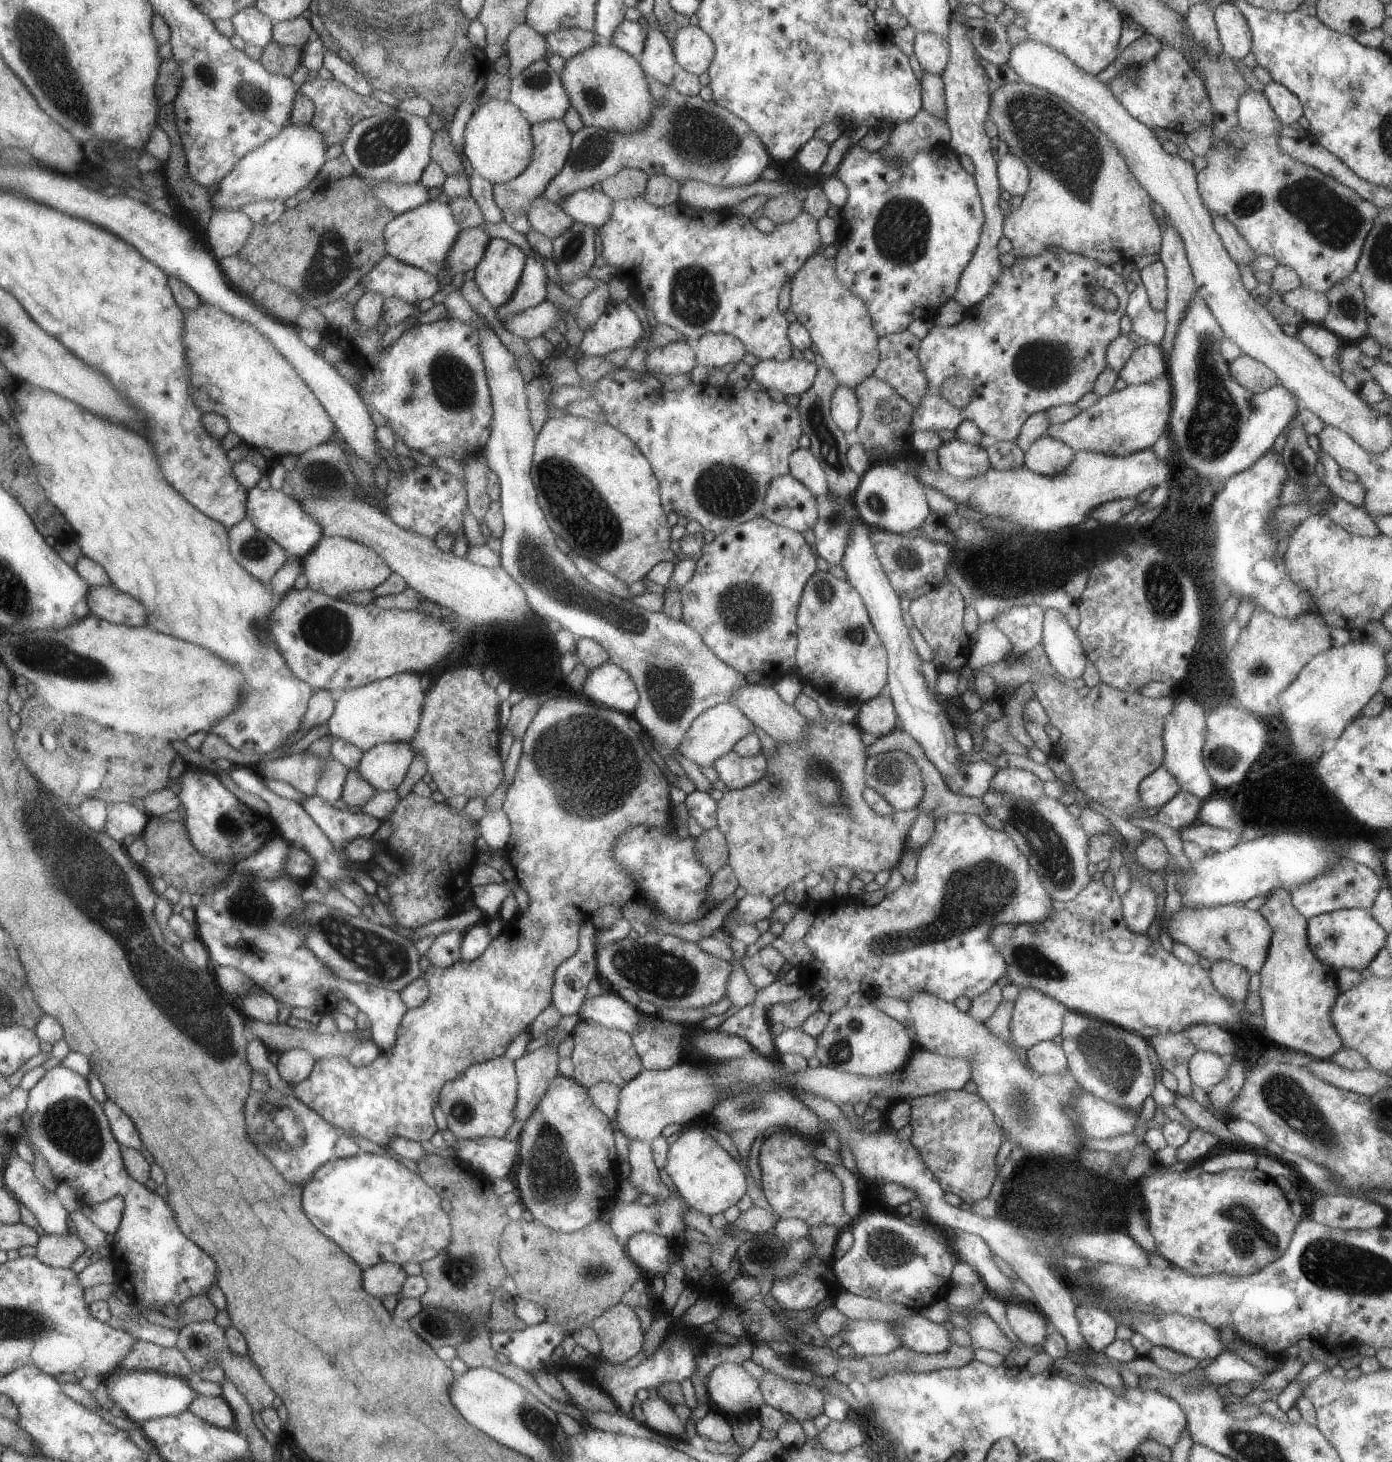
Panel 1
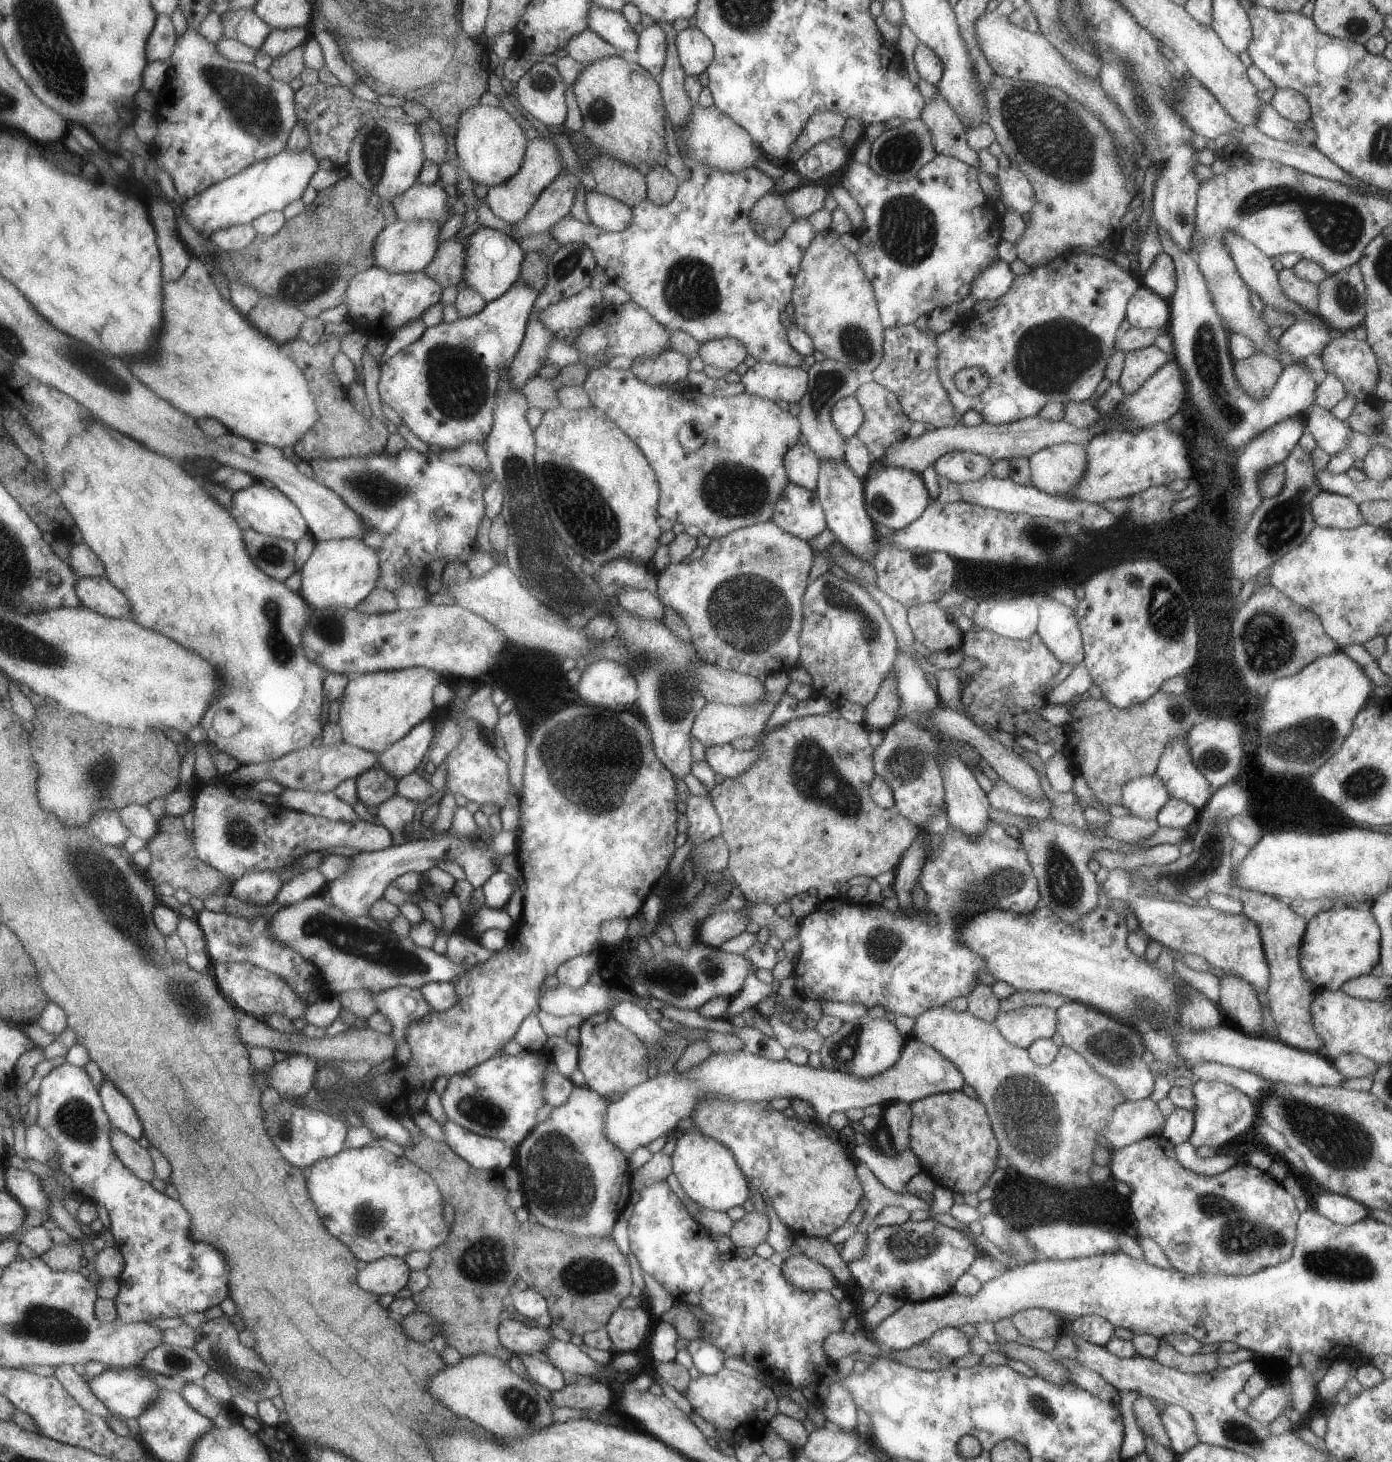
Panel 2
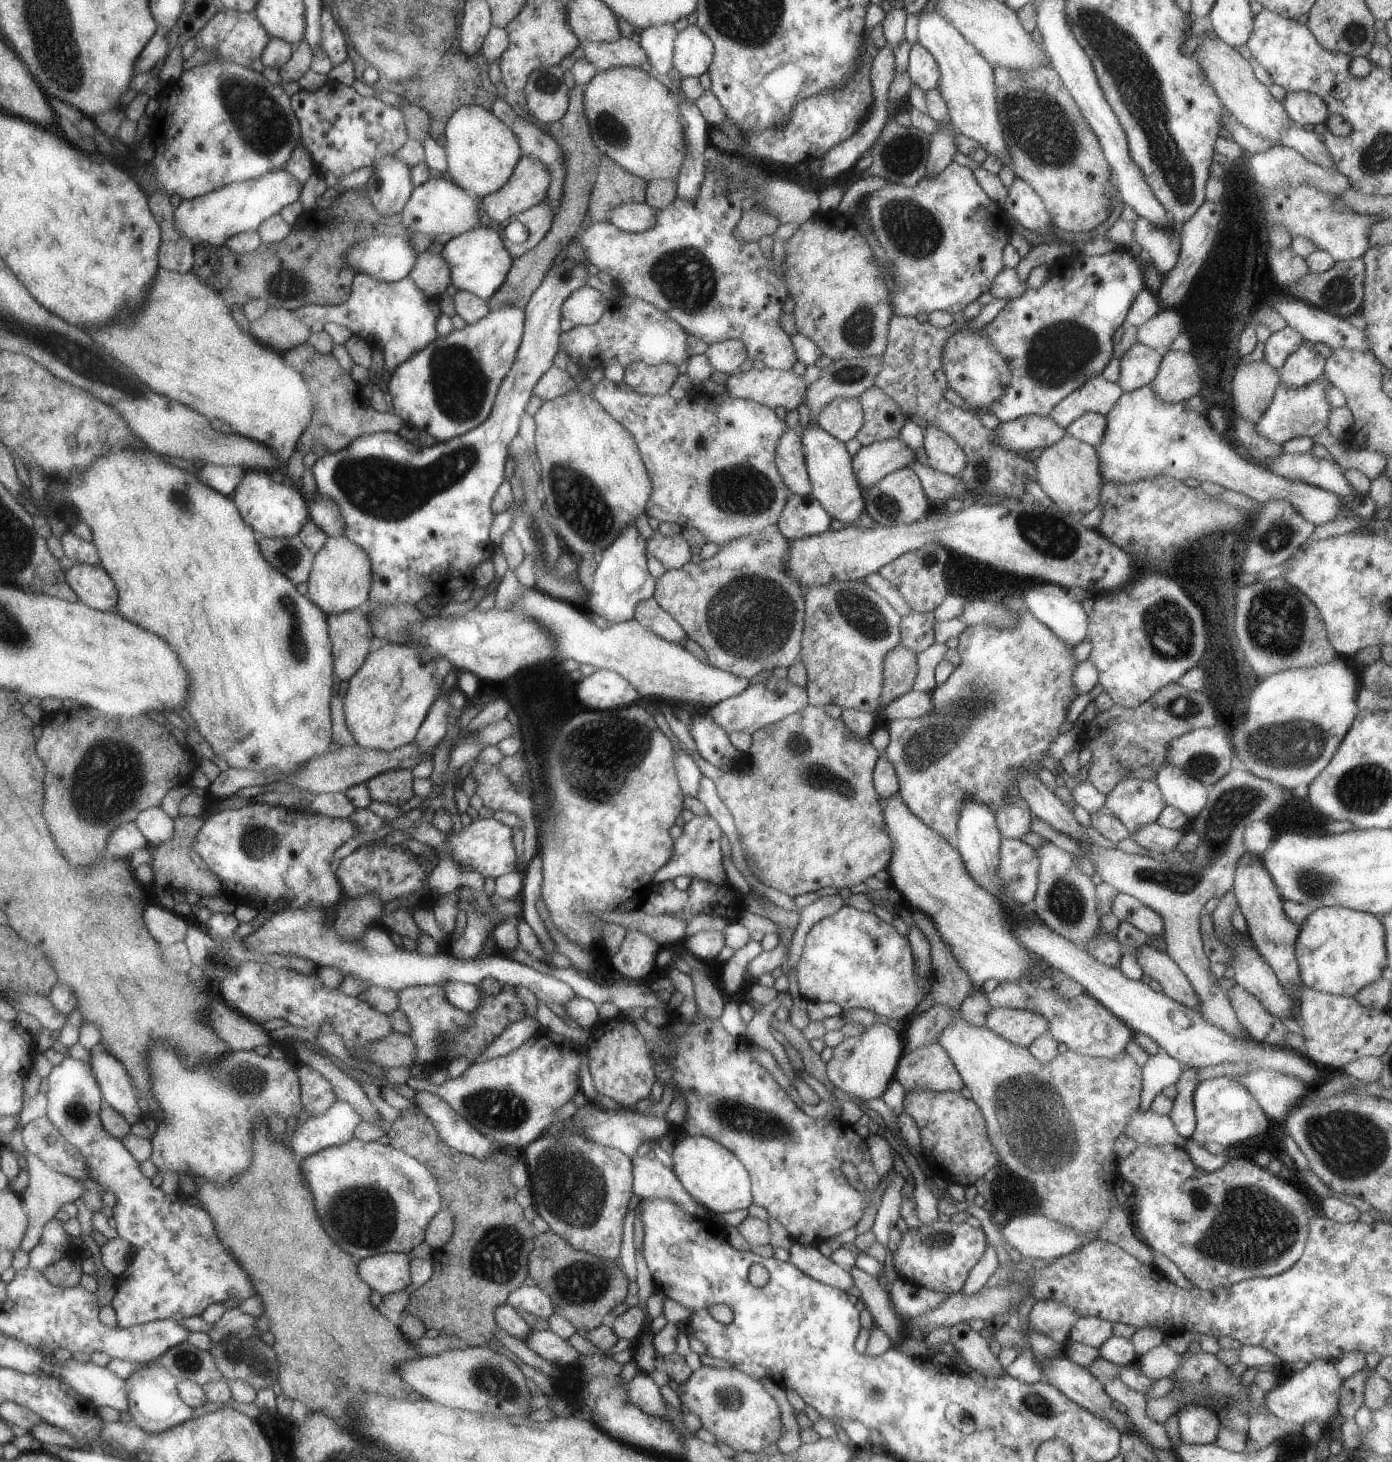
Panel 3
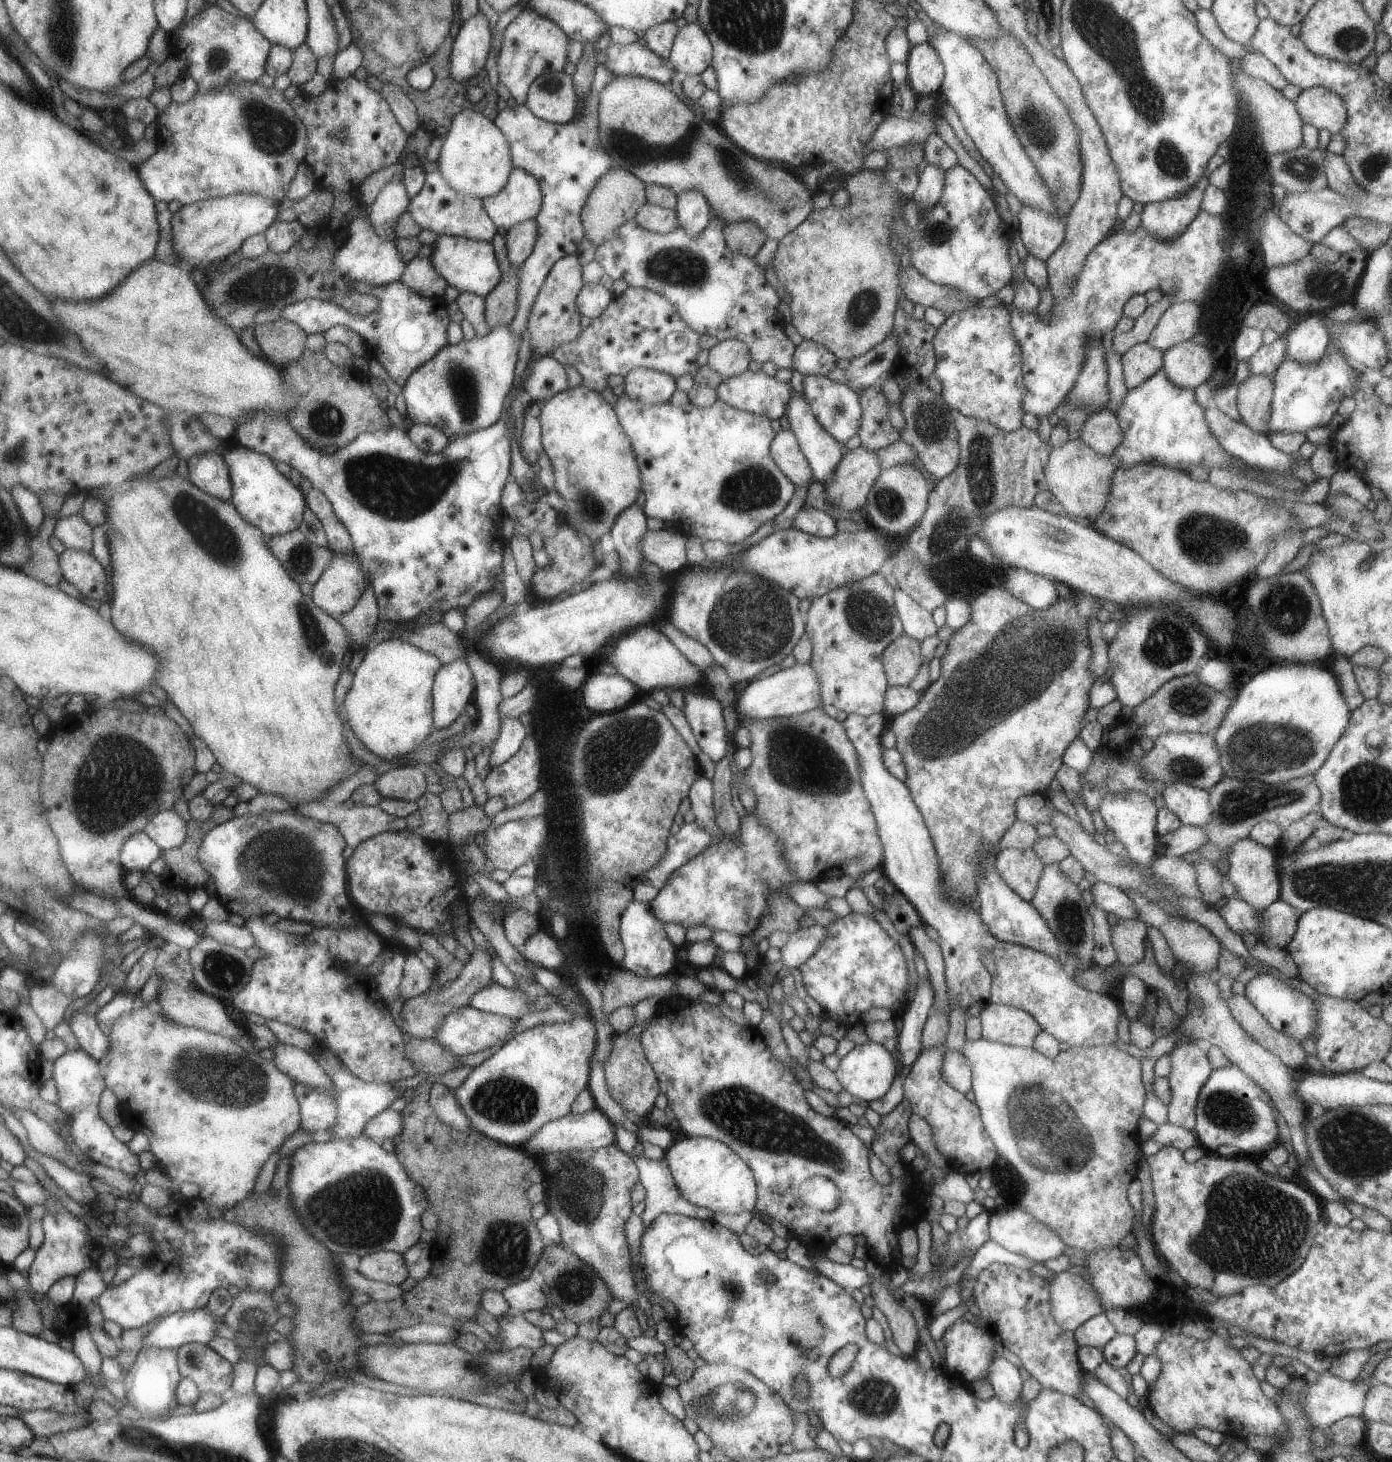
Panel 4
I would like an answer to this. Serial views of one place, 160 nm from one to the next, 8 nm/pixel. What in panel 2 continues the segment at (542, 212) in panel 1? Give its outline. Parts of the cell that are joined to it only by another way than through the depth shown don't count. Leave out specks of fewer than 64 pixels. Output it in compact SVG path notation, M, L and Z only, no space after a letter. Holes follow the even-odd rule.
M694 163L691 165L691 178L679 183L675 197L667 205L655 205L649 198L633 206L633 223L623 231L605 231L600 227L591 223L584 224L579 220L572 218L560 219L553 228L550 234L558 240L561 245L570 243L580 243L587 246L594 255L596 265L610 277L612 283L618 284L625 292L629 293L630 298L642 308L645 308L650 314L668 330L681 330L690 334L698 340L699 343L710 342L711 340L723 339L726 337L737 338L744 346L746 346L748 354L753 356L759 362L776 363L785 367L800 367L803 356L790 344L786 328L780 321L780 314L786 308L788 302L791 302L793 290L795 287L795 276L799 271L802 257L805 250L811 243L811 240L816 234L813 226L806 219L796 219L786 230L783 238L774 245L768 244L764 237L757 235L753 224L749 219L750 209L756 204L756 201L766 193L770 193L774 183L770 176L762 173L757 167L751 166L741 170L741 173L729 173L720 169L711 168L708 165Z

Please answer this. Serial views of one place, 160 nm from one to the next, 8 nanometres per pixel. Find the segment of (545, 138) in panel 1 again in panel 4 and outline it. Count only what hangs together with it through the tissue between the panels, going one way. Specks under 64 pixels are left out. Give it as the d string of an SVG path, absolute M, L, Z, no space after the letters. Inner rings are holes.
M513 167L506 186L498 194L483 198L488 216L501 231L535 219L542 203L538 179L516 167Z

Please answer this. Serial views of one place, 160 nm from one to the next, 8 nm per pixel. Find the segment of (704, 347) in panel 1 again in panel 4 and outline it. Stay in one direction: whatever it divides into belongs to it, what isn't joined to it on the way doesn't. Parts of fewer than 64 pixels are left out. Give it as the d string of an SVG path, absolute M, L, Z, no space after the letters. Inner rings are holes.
M726 339L709 349L707 365L725 379L748 371L752 360L746 344L736 339Z

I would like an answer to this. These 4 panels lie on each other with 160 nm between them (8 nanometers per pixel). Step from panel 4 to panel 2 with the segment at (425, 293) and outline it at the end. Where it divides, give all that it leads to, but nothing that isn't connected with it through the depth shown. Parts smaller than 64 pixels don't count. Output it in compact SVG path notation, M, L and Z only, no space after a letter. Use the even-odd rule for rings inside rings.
M454 238L439 244L438 254L422 272L433 278L443 289L457 286L462 280L465 265L465 240Z

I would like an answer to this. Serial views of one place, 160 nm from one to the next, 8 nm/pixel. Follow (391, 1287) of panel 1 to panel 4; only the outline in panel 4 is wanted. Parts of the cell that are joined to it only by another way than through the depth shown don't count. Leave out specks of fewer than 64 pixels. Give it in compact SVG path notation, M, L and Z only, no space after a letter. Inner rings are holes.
M378 1251L354 1260L362 1276L372 1281L401 1285L409 1272L404 1257L396 1251Z

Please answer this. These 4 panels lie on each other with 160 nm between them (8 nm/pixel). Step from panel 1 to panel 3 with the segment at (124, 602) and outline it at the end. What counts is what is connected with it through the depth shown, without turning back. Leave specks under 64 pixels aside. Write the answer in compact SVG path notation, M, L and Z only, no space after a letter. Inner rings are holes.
M67 563L67 578L81 600L95 609L114 611L119 594L109 571L102 565Z

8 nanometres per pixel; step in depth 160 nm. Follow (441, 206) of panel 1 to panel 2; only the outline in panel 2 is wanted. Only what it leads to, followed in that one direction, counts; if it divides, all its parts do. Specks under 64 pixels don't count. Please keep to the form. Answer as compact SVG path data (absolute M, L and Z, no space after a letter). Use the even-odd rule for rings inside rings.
M401 221L389 224L376 237L373 255L377 267L390 273L417 273L423 271L438 254L438 235L441 227L430 221Z

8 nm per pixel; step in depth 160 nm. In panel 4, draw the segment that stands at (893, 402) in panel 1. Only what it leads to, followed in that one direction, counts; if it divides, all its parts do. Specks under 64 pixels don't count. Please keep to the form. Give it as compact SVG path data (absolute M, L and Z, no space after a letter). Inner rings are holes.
M878 384L860 392L859 401L863 410L859 430L861 447L876 452L900 440L899 432L889 419L887 397Z

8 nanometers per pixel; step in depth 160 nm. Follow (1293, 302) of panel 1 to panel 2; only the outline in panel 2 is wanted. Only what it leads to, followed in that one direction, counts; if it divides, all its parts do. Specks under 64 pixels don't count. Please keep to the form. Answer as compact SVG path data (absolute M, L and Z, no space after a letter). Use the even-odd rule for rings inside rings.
M1283 267L1277 272L1279 283L1286 296L1300 306L1318 314L1319 288L1313 282L1297 277L1293 268Z

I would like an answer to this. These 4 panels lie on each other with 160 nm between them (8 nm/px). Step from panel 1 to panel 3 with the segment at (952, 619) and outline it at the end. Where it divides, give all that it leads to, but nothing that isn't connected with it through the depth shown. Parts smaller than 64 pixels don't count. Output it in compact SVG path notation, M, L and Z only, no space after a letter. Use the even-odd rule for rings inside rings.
M916 611L901 617L901 644L916 654L926 650L936 642L934 639L935 622L936 619L930 620L926 614Z

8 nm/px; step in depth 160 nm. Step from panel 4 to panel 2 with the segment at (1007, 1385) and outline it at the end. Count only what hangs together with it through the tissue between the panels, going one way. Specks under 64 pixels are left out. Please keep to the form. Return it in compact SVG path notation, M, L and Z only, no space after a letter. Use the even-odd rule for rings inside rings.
M959 1327L941 1328L926 1342L933 1348L934 1354L950 1357L951 1359L962 1358L962 1356L972 1353L970 1339Z

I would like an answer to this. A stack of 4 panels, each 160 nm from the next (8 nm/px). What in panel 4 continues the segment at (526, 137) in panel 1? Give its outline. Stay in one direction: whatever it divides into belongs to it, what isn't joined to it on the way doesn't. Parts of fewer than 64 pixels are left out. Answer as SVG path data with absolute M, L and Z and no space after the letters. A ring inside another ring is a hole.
M464 109L453 118L437 163L439 171L454 190L481 199L498 194L506 186L514 167L506 135L487 115L470 109Z

